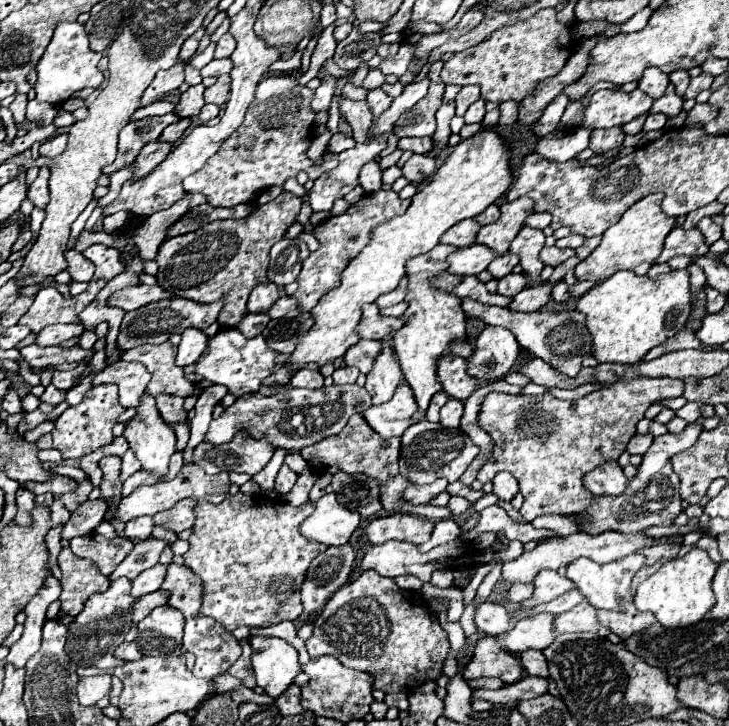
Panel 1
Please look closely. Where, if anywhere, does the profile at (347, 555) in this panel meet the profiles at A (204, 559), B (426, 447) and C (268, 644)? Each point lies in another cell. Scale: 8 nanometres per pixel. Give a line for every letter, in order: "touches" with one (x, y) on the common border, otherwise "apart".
A: touches (304, 580)
B: apart
C: apart

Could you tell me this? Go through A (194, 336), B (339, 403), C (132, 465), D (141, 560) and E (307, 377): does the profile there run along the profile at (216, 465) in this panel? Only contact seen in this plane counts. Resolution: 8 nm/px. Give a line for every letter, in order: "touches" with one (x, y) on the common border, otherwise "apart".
A: apart
B: touches (222, 443)
C: apart
D: apart
E: apart

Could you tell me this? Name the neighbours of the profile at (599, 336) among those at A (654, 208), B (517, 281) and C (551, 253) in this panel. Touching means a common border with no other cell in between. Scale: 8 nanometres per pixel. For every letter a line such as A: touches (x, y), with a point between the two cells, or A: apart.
A: touches (623, 269)
B: apart
C: apart

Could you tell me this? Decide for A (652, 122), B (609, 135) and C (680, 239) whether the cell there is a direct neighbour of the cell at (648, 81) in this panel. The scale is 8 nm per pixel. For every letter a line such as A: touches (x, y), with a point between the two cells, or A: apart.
A: apart
B: apart
C: apart

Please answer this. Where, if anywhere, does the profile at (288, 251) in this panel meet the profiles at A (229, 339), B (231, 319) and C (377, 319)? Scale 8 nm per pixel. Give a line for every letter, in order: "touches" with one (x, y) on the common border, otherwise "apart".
A: apart
B: touches (269, 259)
C: apart

